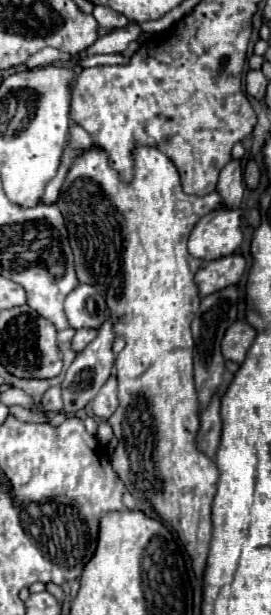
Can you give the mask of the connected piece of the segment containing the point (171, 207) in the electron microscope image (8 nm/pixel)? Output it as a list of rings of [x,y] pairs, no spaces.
[[[99,146],[77,154],[65,176],[57,206],[63,214],[69,244],[75,254],[79,282],[91,284],[107,300],[113,332],[125,340],[125,348],[115,360],[119,406],[109,418],[109,424],[119,444],[111,456],[111,466],[135,498],[149,500],[155,512],[173,526],[193,558],[195,574],[201,578],[211,542],[211,504],[217,490],[219,470],[211,458],[197,450],[195,444],[199,430],[199,404],[193,382],[193,338],[189,324],[201,302],[193,282],[201,260],[187,252],[187,238],[193,226],[217,208],[221,198],[217,192],[203,198],[185,194],[175,164],[155,146],[135,146],[131,158],[133,180],[125,184],[109,166],[109,154]]]

